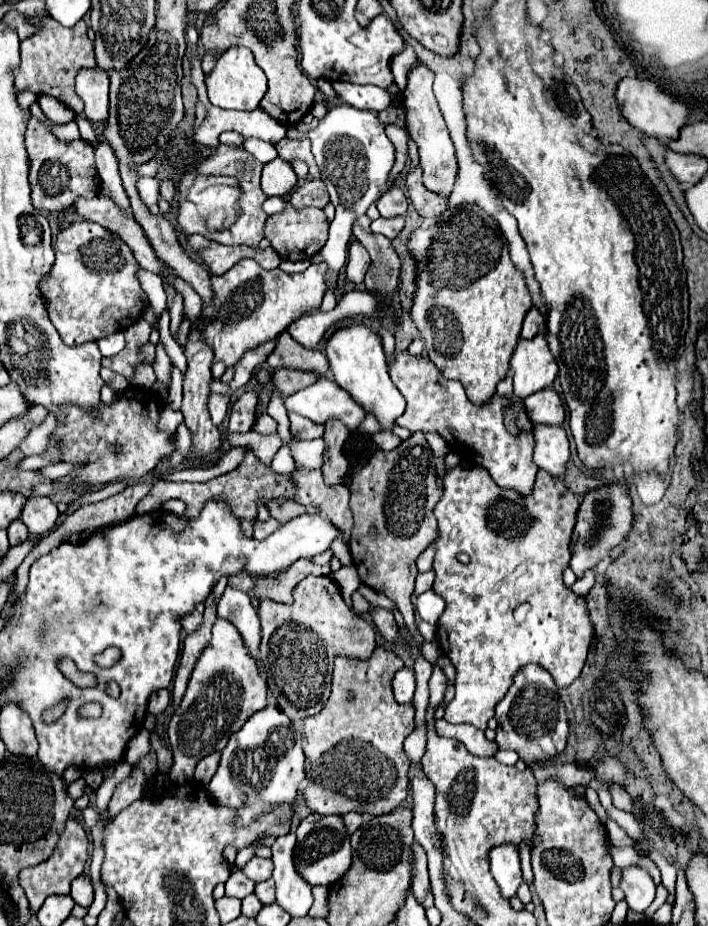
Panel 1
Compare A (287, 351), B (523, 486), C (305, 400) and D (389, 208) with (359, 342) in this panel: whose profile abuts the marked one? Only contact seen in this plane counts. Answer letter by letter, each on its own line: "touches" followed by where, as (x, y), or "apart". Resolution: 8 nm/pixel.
A: touches (327, 360)
B: touches (401, 394)
C: touches (349, 393)
D: apart

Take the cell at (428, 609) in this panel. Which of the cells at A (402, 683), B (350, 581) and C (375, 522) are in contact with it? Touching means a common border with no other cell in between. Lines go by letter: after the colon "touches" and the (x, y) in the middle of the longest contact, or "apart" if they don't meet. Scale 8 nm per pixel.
A: apart
B: apart
C: touches (414, 606)

